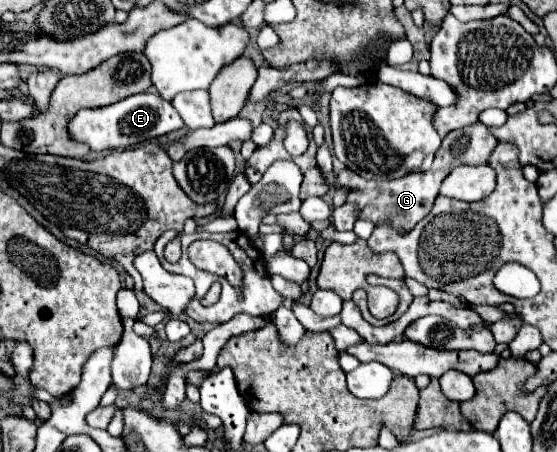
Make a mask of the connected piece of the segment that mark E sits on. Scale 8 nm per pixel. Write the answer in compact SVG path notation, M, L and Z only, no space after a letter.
M134 94L130 98L124 98L112 106L102 108L84 108L72 120L68 120L68 134L72 140L86 144L92 152L102 152L110 148L126 148L134 144L142 144L146 140L170 134L184 128L182 118L174 112L172 104L158 94Z

